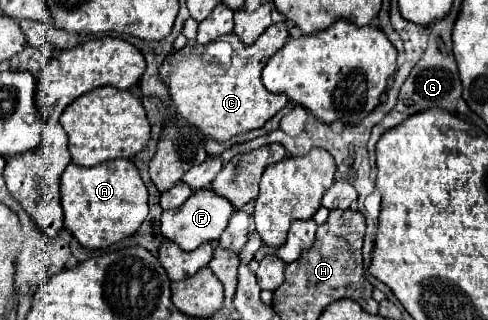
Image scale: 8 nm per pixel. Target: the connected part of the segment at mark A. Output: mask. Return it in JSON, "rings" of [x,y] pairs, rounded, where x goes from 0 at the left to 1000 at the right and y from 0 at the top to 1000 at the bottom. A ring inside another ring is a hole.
{"rings":[[[217,500],[197,519],[139,513],[123,556],[131,706],[176,775],[217,775],[275,731],[303,675],[303,594],[270,500]]]}

